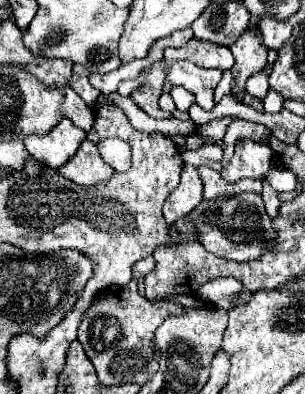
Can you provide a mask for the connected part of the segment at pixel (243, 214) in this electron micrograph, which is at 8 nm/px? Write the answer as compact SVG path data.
M240 194L240 196L220 196L216 200L202 200L194 212L190 212L192 220L196 220L198 238L204 248L220 258L234 262L250 262L260 260L266 252L272 252L276 246L278 232L272 228L272 220L264 212L264 202L260 194Z

